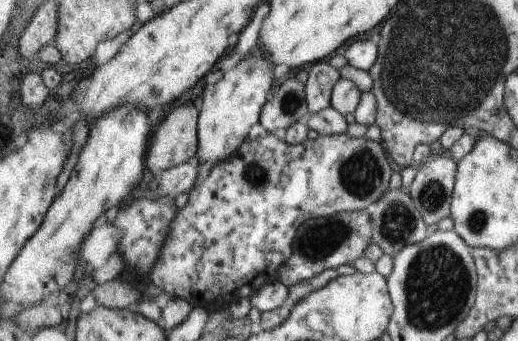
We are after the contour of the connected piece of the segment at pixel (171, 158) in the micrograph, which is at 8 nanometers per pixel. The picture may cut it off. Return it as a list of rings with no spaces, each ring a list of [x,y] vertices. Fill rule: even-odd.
[[[194,105],[178,107],[165,116],[157,126],[152,145],[148,148],[148,159],[145,165],[153,173],[156,169],[167,171],[190,161],[199,149],[199,113]]]

